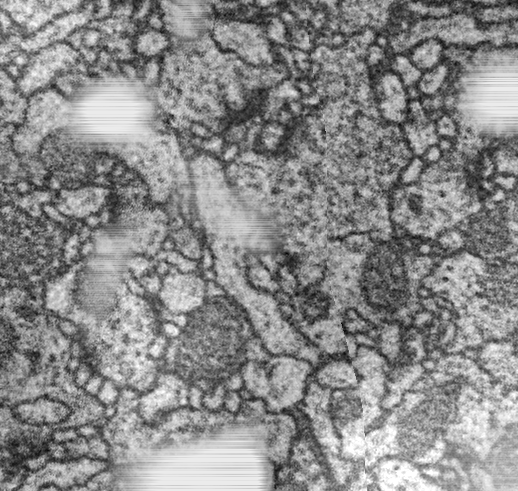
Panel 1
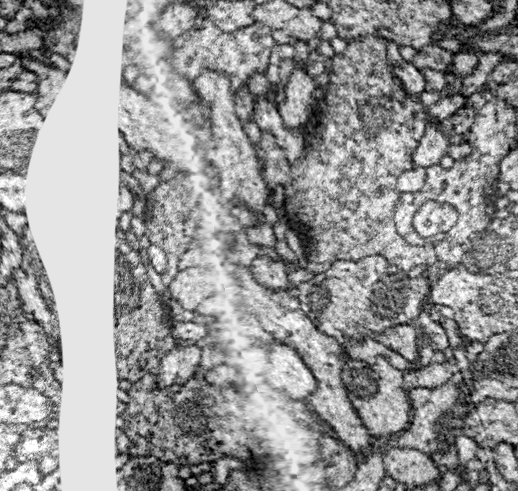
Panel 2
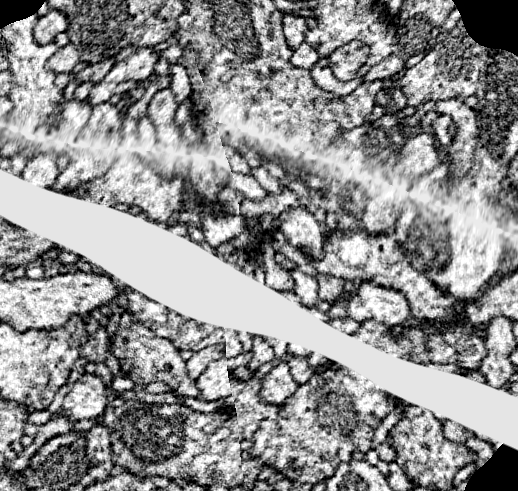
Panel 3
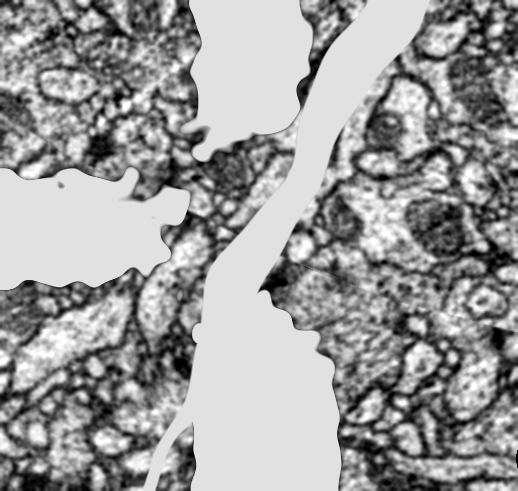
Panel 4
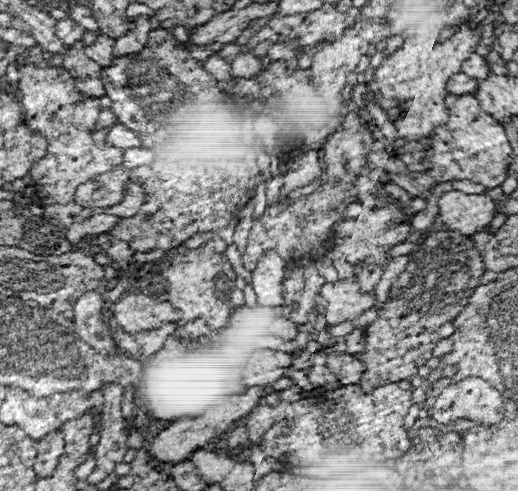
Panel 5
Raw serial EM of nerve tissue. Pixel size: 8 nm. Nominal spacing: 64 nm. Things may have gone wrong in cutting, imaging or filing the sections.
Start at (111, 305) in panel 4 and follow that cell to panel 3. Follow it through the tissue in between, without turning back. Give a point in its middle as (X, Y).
(23, 302)

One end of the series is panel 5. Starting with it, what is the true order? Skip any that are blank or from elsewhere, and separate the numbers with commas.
5, 3, 2, 4, 1

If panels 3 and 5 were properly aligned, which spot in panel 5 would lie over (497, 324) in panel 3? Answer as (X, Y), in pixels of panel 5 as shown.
(197, 450)

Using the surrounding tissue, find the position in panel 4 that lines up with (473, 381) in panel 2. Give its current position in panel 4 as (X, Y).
(505, 138)

